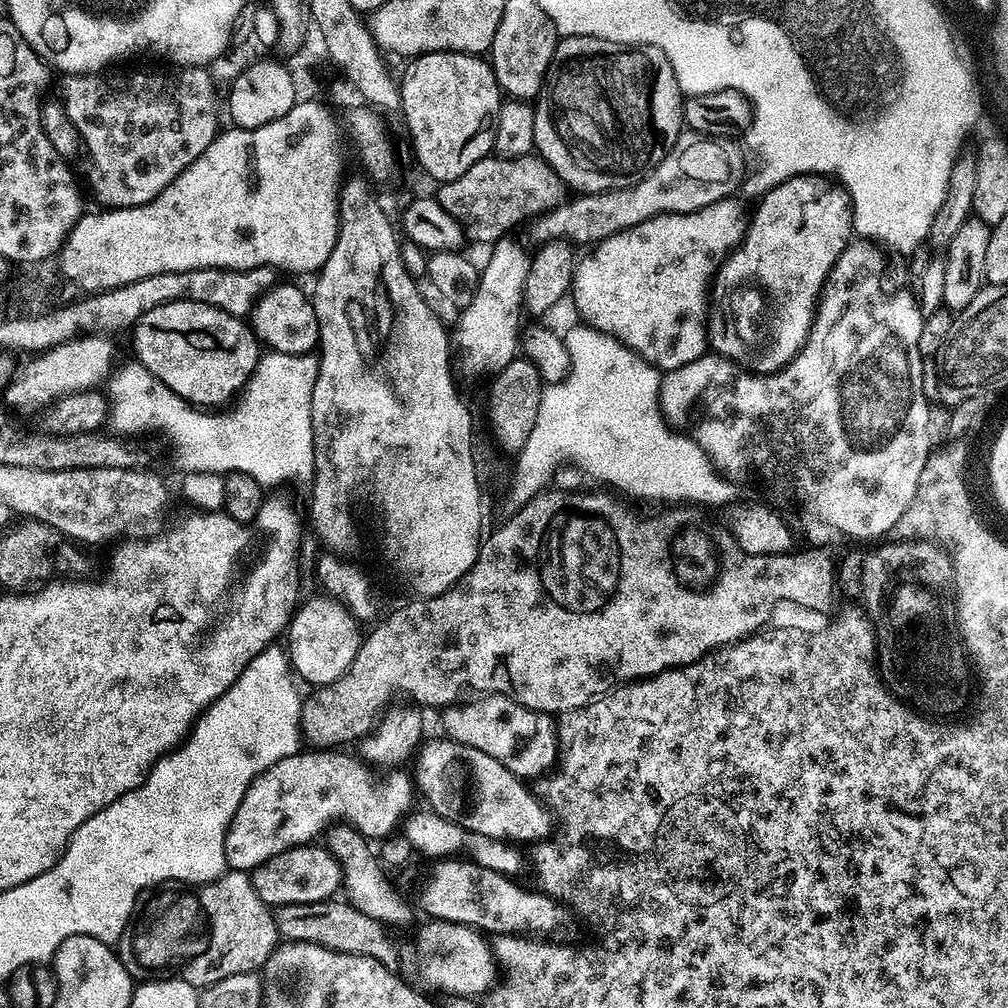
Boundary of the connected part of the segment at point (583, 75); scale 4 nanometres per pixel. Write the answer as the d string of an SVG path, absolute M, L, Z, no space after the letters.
M566 36L556 41L556 49L550 58L550 66L544 75L544 84L540 93L536 95L532 109L534 122L534 152L546 161L573 193L587 194L589 192L609 192L615 188L634 186L646 173L652 172L658 162L674 146L674 142L682 131L682 93L678 86L678 78L674 78L674 70L670 66L670 58L662 54L658 46L649 44L619 44L618 42L606 42L602 38L593 36Z

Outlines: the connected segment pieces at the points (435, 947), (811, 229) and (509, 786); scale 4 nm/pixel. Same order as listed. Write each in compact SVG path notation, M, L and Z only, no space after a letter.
M429 919L416 936L416 972L429 993L483 997L497 983L498 961L491 943L475 928L445 920Z
M795 176L789 180L783 180L778 186L774 186L769 192L759 197L756 213L751 213L744 229L744 237L726 256L714 273L714 296L716 292L716 312L720 315L720 336L711 337L712 344L719 355L729 359L741 369L757 374L776 372L793 360L802 350L804 343L808 341L808 335L812 329L812 323L816 318L816 308L820 303L820 294L824 291L824 283L828 280L830 270L834 262L842 254L842 250L853 239L854 229L852 227L852 204L848 193L840 187L839 183L833 182L827 176Z
M439 738L419 749L420 757L416 760L414 784L422 795L428 799L427 807L442 818L462 826L465 832L482 834L486 838L515 842L517 845L531 845L533 842L544 842L549 839L554 828L554 816L546 807L543 799L527 788L525 781L514 775L502 762L494 762L490 754L482 754L482 750L474 750L474 746L459 744L447 738Z

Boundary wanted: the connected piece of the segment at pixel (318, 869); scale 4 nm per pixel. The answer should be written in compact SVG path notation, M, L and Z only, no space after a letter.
M301 846L291 848L282 854L272 856L265 864L259 864L252 869L252 885L258 890L258 898L270 906L281 904L321 904L324 900L331 900L341 891L340 864L324 846Z

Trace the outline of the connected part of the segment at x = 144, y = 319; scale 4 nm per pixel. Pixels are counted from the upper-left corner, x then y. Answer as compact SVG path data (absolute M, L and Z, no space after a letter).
M193 300L154 306L140 316L134 331L135 359L193 406L218 406L214 404L235 397L247 385L262 355L260 341L241 317Z

